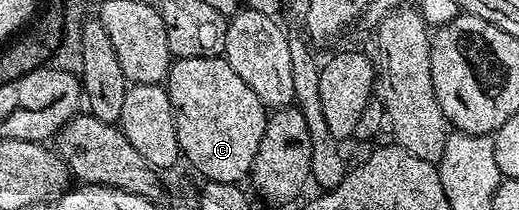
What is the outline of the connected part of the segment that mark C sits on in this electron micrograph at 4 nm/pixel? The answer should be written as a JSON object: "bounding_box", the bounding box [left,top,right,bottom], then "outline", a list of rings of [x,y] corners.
{"bounding_box":[166,57,269,184],"outline":[[[223,57],[176,59],[168,70],[166,86],[176,113],[180,153],[189,168],[197,176],[205,175],[203,178],[213,183],[239,184],[240,178],[243,175],[245,178],[251,172],[258,145],[262,145],[262,133],[268,124],[269,112],[264,106],[262,96],[254,93],[254,89],[250,89],[250,85],[246,85],[246,81],[242,81],[242,77],[234,73],[234,69],[230,69],[228,60]]]}

